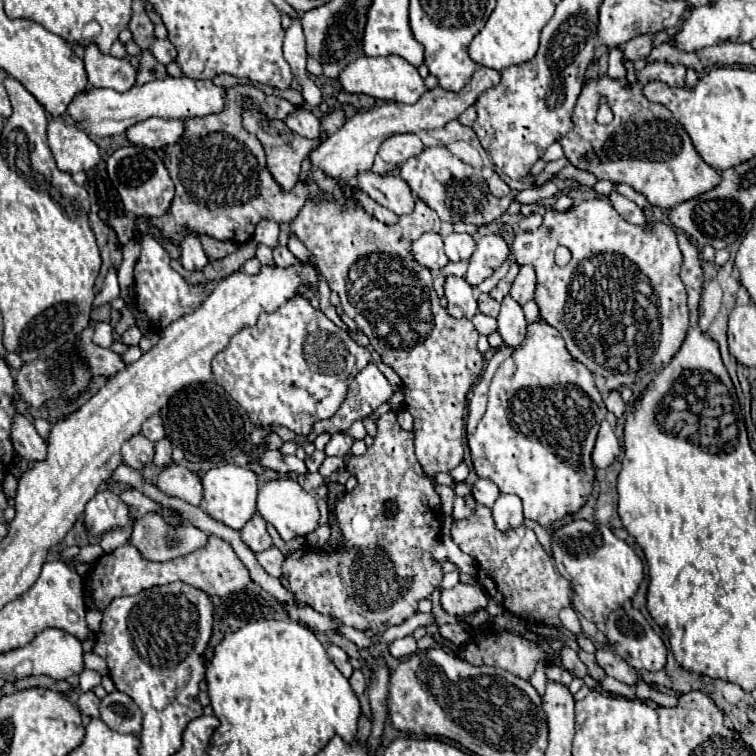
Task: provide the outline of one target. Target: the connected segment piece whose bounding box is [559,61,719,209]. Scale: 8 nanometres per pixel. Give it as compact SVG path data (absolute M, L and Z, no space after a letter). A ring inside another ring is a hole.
M653 61L637 71L635 83L629 83L625 77L611 79L609 75L587 79L573 111L573 129L561 137L559 143L573 167L593 173L597 179L625 183L645 195L653 207L671 209L715 187L719 183L719 173L701 159L687 131L671 111L643 97L641 89L651 79L681 87L685 85L685 67L681 63ZM601 97L607 99L615 115L609 125L599 125L595 121Z

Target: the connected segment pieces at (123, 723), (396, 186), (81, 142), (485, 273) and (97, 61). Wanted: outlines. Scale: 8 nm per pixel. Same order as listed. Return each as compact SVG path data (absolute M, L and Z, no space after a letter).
M113 691L101 699L101 721L119 733L139 735L141 711L133 699L121 691Z
M363 171L357 175L357 183L363 193L367 193L373 201L387 207L395 215L405 215L413 211L415 197L409 183L403 181L399 175Z
M61 117L49 119L47 137L51 153L57 167L65 173L89 171L99 161L99 147L89 139L89 135Z
M485 235L477 239L477 249L473 251L469 265L467 265L467 275L465 281L475 287L487 277L493 275L493 271L507 259L509 247L501 235Z
M87 45L83 63L91 87L109 87L119 93L135 87L137 69L127 59L103 55L95 45Z

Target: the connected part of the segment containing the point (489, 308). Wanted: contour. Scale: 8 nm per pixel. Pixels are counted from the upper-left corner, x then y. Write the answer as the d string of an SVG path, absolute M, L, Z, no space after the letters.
M479 293L479 299L477 301L479 301L479 311L483 315L489 315L489 317L497 317L499 315L501 305L495 299L491 299L487 293Z

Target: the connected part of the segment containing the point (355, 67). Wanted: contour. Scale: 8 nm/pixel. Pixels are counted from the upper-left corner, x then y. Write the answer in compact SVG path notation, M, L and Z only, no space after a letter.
M397 55L389 57L359 57L351 61L337 77L337 83L343 91L347 93L357 93L357 95L369 95L375 99L383 101L401 101L401 103L415 103L423 93L425 85L423 79L419 77L417 69L411 67L405 59Z

